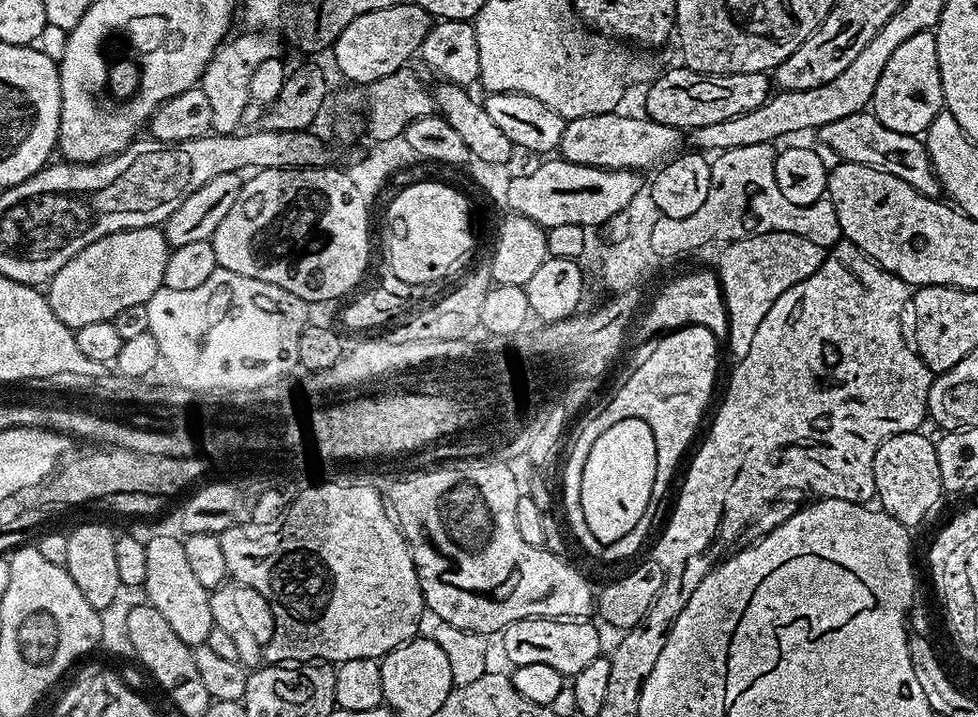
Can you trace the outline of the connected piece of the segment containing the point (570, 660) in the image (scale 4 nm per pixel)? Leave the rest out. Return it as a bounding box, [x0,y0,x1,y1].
[504,618,602,678]

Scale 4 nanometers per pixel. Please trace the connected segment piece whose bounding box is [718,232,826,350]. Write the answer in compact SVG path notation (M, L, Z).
M767 232L761 236L753 234L745 240L733 240L725 248L728 249L720 256L718 279L726 309L726 336L729 336L729 346L740 350L752 339L772 303L783 292L790 290L790 286L816 273L826 252L814 246L810 238L789 232Z

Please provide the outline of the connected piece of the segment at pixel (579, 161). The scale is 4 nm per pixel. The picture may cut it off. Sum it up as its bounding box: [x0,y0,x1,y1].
[558,110,685,170]

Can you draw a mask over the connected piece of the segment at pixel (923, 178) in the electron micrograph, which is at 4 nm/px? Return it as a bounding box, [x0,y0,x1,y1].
[818,110,942,198]

